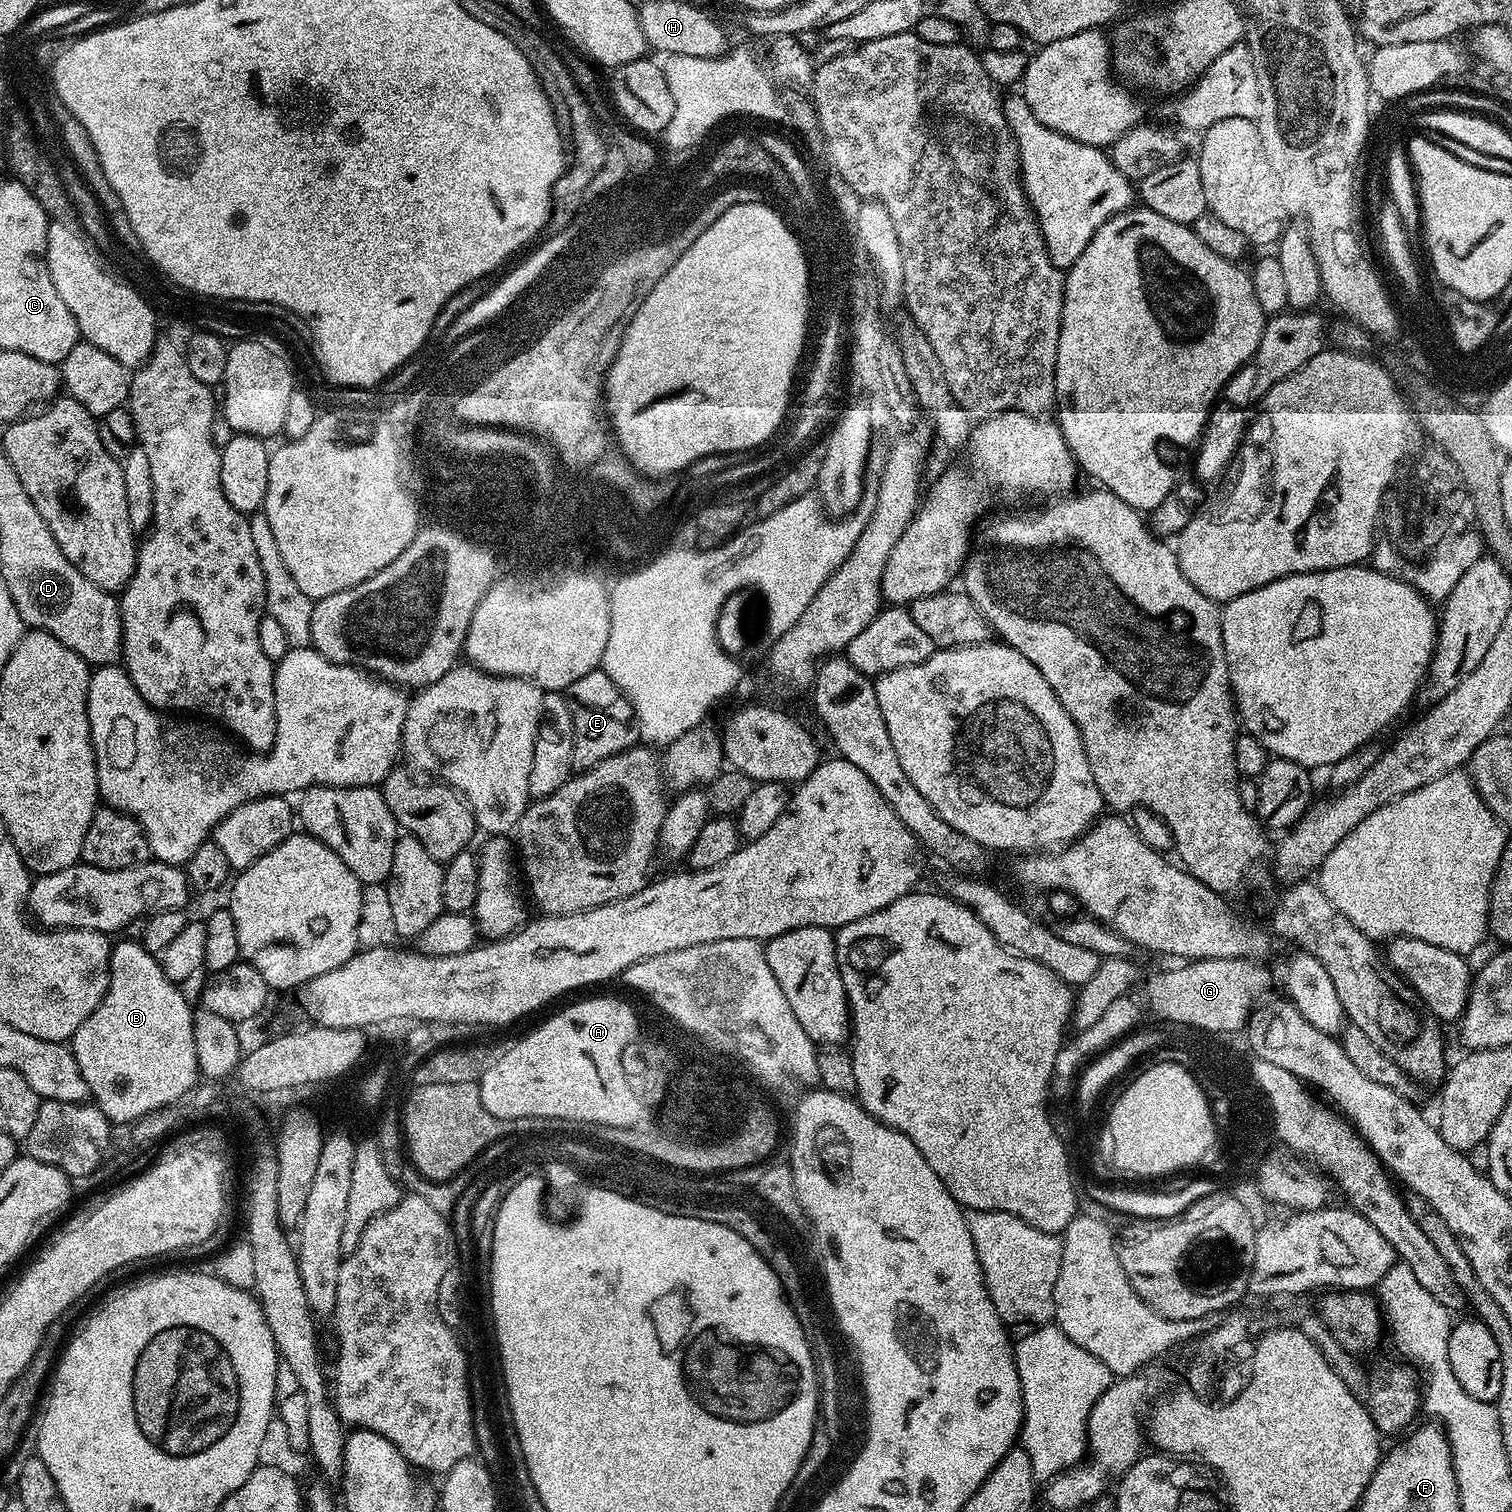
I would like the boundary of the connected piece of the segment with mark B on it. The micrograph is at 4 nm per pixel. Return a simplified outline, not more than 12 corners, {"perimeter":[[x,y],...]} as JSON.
{"perimeter":[[139,940],[70,1047],[128,1126],[196,1087],[194,1008]]}

